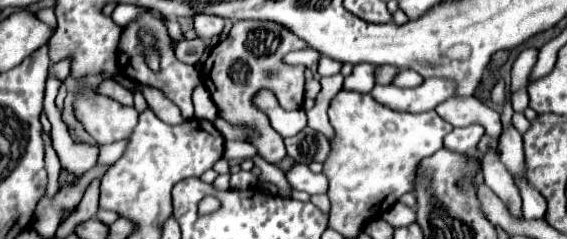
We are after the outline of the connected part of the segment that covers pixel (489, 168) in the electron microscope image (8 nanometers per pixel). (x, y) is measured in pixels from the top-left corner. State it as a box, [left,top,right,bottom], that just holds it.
[481,152,521,218]

